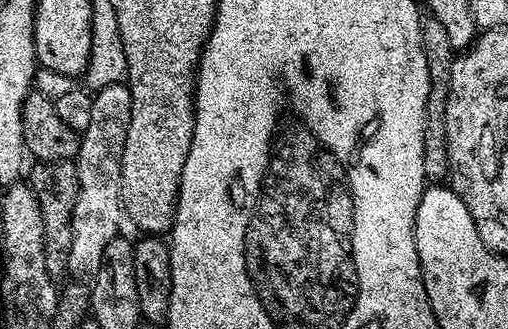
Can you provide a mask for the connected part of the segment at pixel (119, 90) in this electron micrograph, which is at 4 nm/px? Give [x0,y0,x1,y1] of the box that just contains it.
[66,83,131,277]

